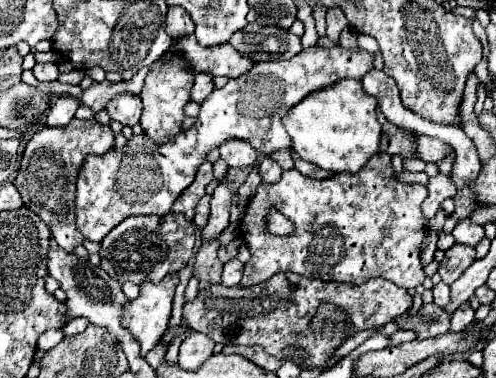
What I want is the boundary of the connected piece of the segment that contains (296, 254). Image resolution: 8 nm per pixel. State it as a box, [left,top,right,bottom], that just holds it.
[240,153,428,291]

